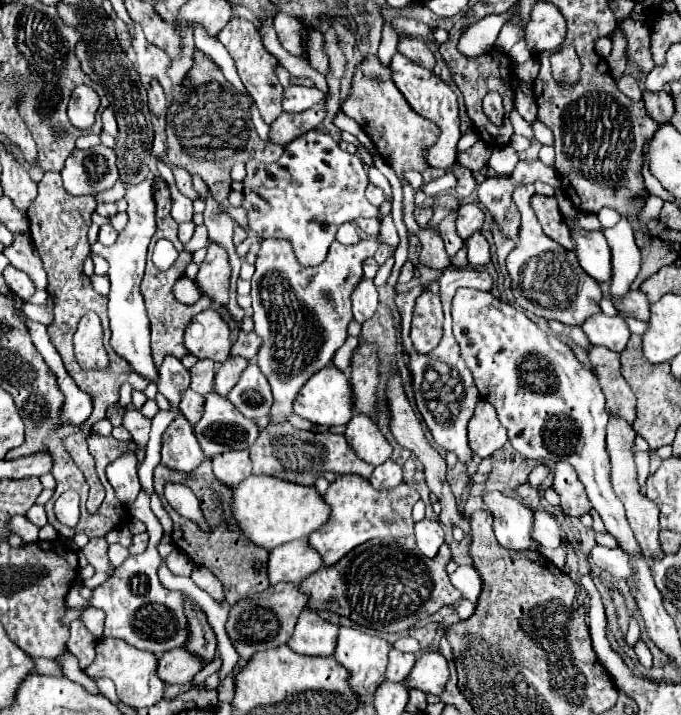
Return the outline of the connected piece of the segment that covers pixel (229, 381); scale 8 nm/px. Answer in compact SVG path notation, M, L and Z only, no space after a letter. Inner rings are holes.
M231 356L227 358L219 370L217 370L217 376L215 376L215 386L213 390L221 396L227 396L229 390L235 386L235 382L241 378L245 366L249 366L249 360L247 358L237 358L237 356Z

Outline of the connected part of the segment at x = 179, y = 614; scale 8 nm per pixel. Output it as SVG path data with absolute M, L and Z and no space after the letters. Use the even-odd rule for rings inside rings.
M145 492L137 496L137 500L129 506L129 512L133 518L141 520L147 526L149 534L149 546L143 554L129 556L119 568L115 568L115 574L101 586L93 590L93 596L89 600L91 606L105 610L105 638L123 638L131 646L141 646L145 650L151 650L153 654L163 654L171 648L185 646L189 638L189 620L185 618L185 592L173 592L167 590L159 578L157 578L157 566L161 562L161 556L157 552L157 544L163 538L163 528L157 520L157 516L149 508L149 498ZM147 606L165 606L165 608L147 608Z

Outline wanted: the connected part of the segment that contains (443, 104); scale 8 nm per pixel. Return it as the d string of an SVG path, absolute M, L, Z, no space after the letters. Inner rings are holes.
M399 52L393 56L389 68L391 68L391 74L393 74L393 82L397 84L397 88L401 90L401 94L409 102L409 106L419 116L435 122L441 128L441 136L439 136L437 144L431 146L431 154L429 154L431 156L431 166L451 172L453 164L457 162L455 146L457 146L459 138L461 138L461 132L459 132L459 106L457 106L455 92L433 70L427 70L427 68L411 62L409 58L405 58Z

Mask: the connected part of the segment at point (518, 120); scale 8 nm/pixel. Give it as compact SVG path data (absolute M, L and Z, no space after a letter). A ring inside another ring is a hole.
M515 106L510 113L509 119L511 121L515 134L525 136L529 139L533 138L534 134L531 126L521 117L521 115L517 112Z

